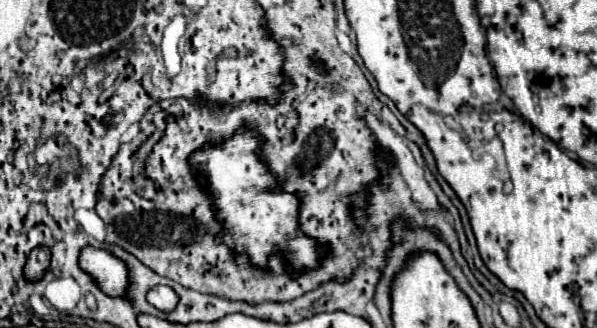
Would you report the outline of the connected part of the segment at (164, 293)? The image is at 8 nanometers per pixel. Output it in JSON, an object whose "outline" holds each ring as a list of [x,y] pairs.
{"outline":[[[154,286],[154,288],[148,292],[146,298],[148,298],[148,302],[150,302],[154,308],[158,308],[158,310],[162,310],[162,312],[174,310],[174,308],[176,308],[176,302],[178,302],[176,292],[174,292],[172,288],[168,288],[168,286]]]}

